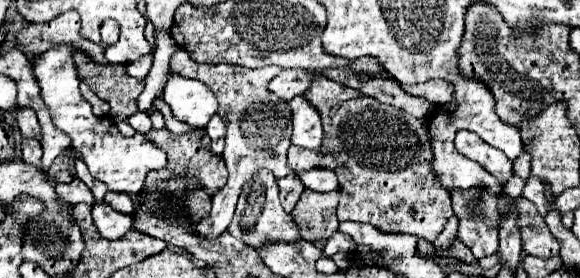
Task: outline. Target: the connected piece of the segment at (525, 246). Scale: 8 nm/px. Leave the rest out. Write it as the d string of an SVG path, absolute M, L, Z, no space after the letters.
M498 196L498 224L496 228L502 226L502 218L508 214L508 208L516 206L518 210L518 228L520 228L520 238L522 238L522 250L530 256L538 258L552 258L558 254L558 242L550 234L548 226L544 224L544 218L540 212L530 204L526 198L510 198L510 196Z

